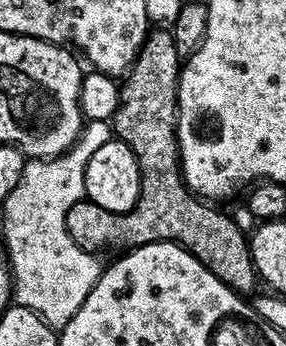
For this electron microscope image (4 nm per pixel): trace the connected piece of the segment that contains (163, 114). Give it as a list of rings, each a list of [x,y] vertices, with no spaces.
[[[152,30],[144,39],[136,61],[128,69],[119,85],[120,104],[113,113],[110,123],[115,139],[126,142],[130,150],[134,150],[134,158],[138,158],[140,167],[140,197],[136,205],[129,212],[117,214],[115,212],[100,212],[93,218],[92,224],[69,223],[70,238],[82,250],[95,253],[96,248],[104,248],[117,240],[125,244],[125,249],[131,250],[141,244],[157,244],[159,241],[171,241],[182,245],[192,256],[198,258],[207,269],[224,282],[231,290],[241,295],[249,295],[258,277],[252,262],[249,241],[243,236],[239,226],[226,214],[220,212],[219,207],[210,205],[188,190],[184,183],[184,175],[180,172],[180,146],[176,143],[176,91],[180,85],[180,70],[182,55],[176,49],[176,40],[168,30]]]

